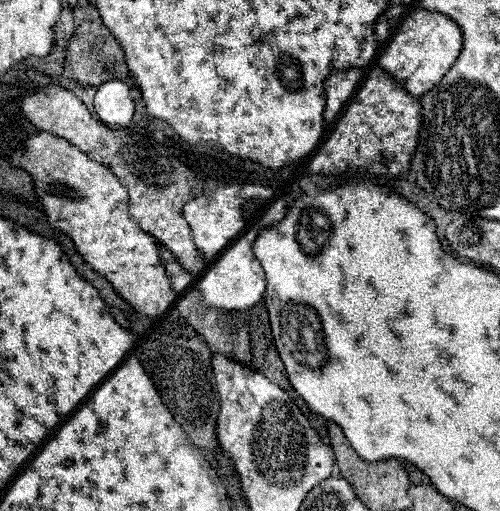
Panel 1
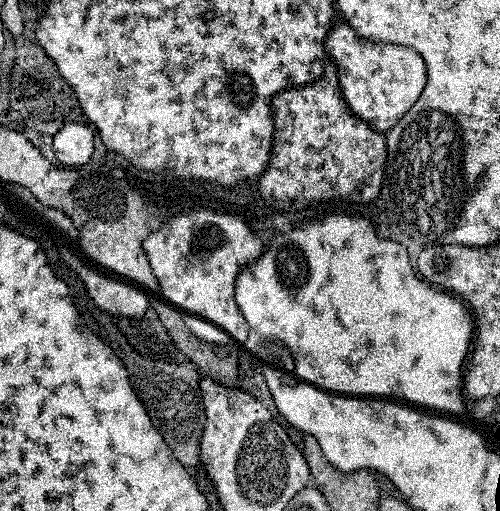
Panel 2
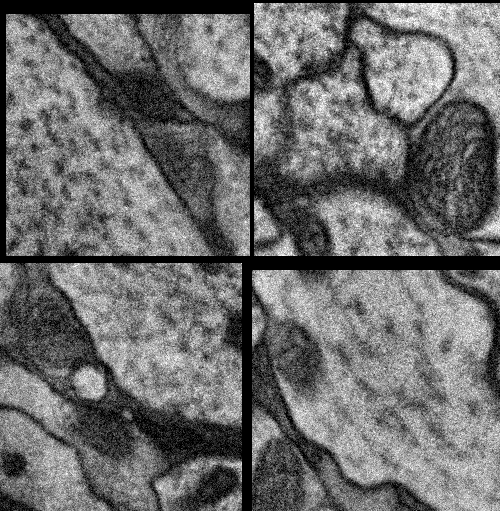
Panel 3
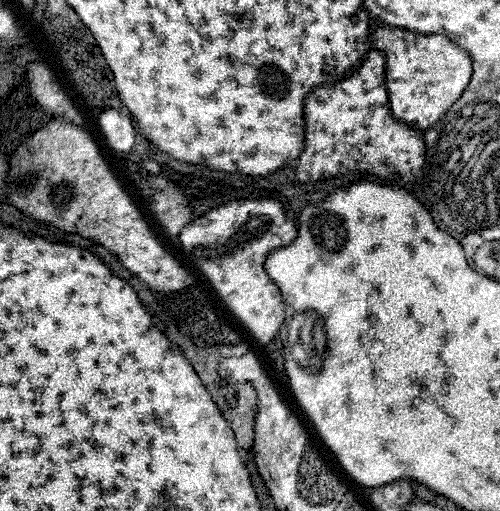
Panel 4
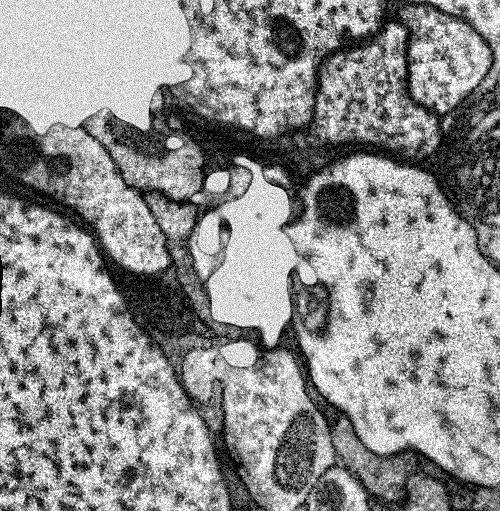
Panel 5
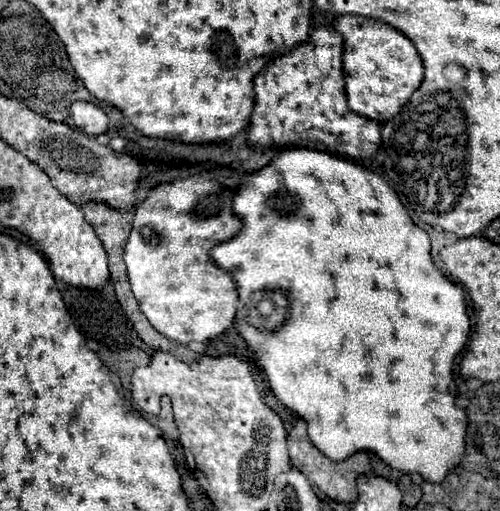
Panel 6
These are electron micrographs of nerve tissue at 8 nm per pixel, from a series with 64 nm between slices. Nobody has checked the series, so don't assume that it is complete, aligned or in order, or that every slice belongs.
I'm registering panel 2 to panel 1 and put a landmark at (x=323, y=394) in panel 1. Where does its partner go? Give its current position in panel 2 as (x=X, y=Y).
(x=303, y=411)

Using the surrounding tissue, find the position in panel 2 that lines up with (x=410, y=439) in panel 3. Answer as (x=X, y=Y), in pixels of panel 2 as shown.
(x=390, y=420)

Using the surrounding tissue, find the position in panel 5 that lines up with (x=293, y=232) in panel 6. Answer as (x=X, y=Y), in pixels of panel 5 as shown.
(x=335, y=230)

